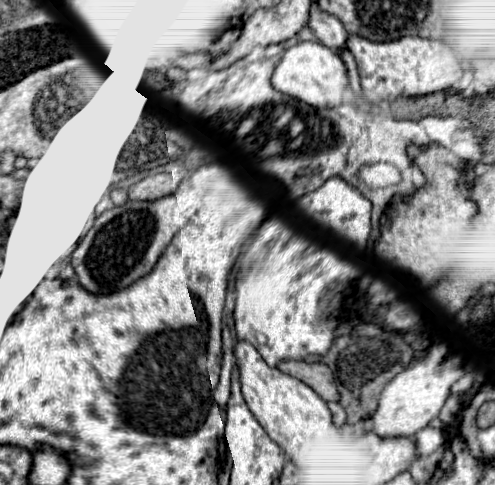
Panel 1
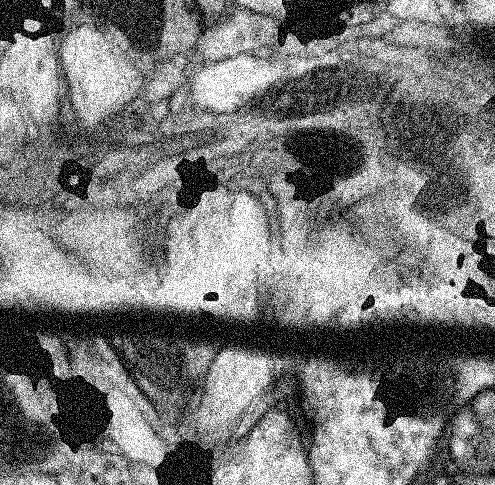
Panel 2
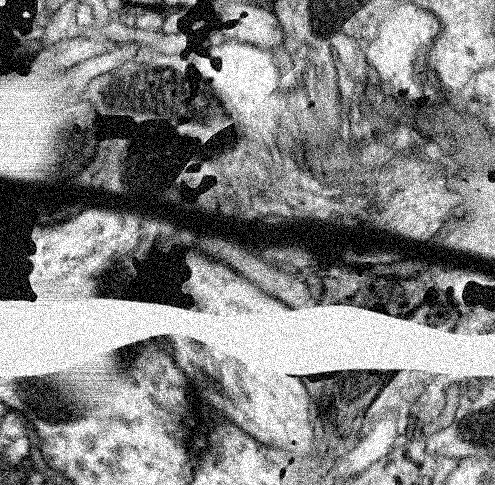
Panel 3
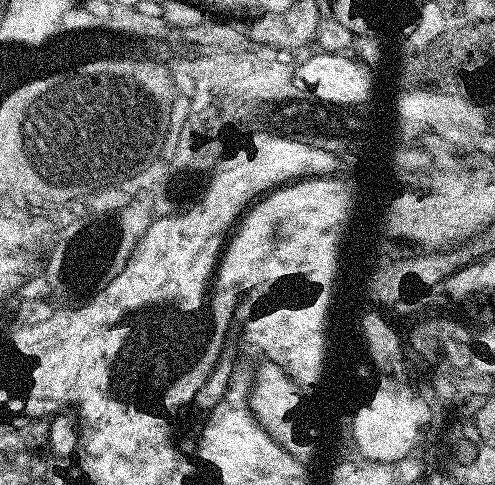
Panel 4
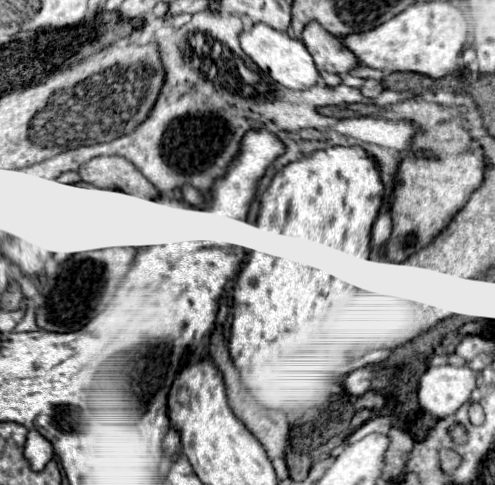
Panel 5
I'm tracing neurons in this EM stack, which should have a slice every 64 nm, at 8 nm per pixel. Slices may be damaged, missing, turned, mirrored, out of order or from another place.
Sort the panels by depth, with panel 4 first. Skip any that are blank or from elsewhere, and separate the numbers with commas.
4, 1, 5, 2, 3

